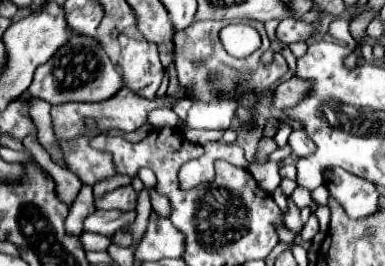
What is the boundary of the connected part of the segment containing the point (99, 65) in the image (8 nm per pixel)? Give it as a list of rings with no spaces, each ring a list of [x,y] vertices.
[[[74,35],[52,59],[40,65],[34,73],[34,81],[28,87],[32,97],[44,99],[50,105],[62,105],[68,101],[104,101],[110,99],[122,87],[120,69],[108,59],[102,45],[86,35]]]

